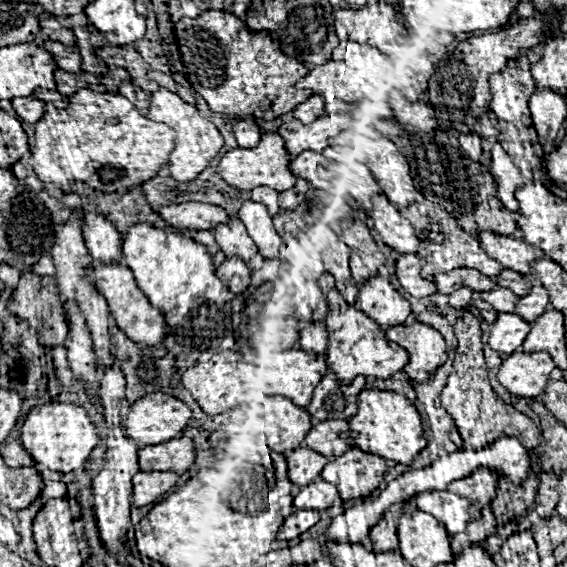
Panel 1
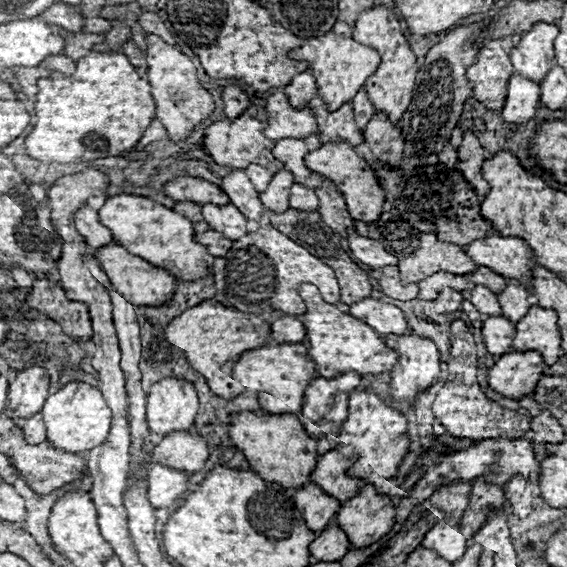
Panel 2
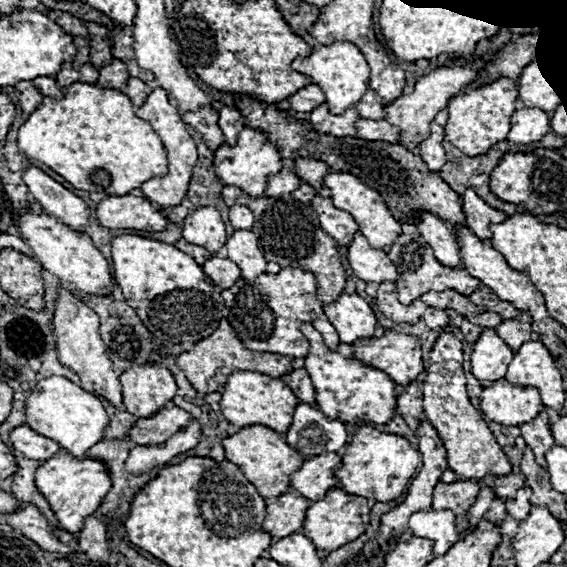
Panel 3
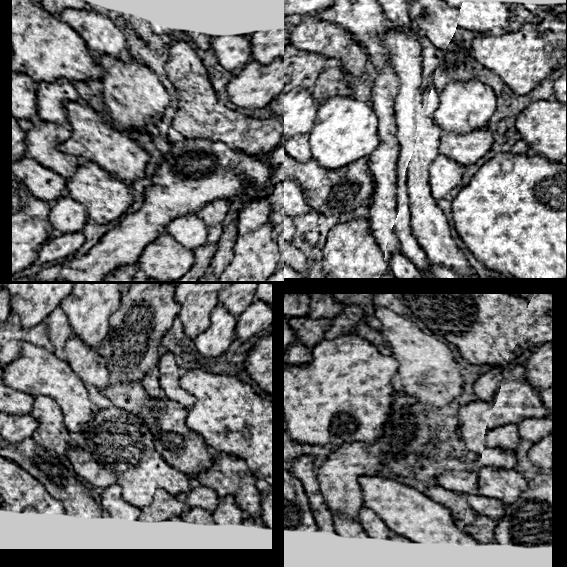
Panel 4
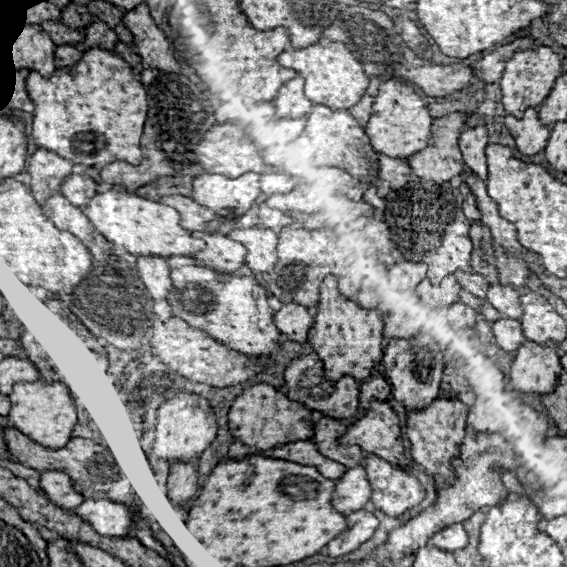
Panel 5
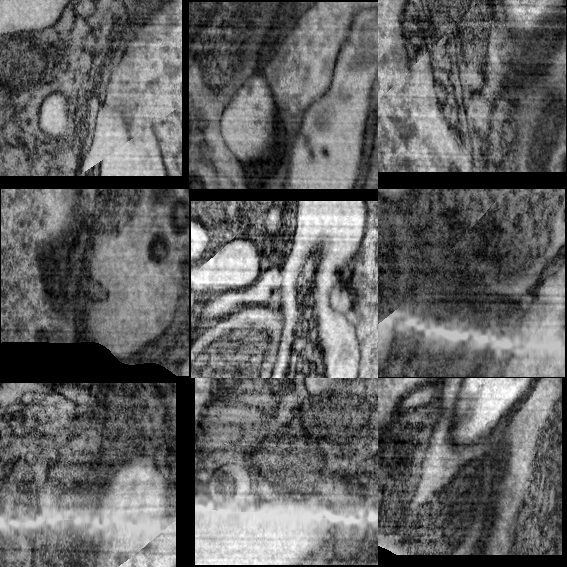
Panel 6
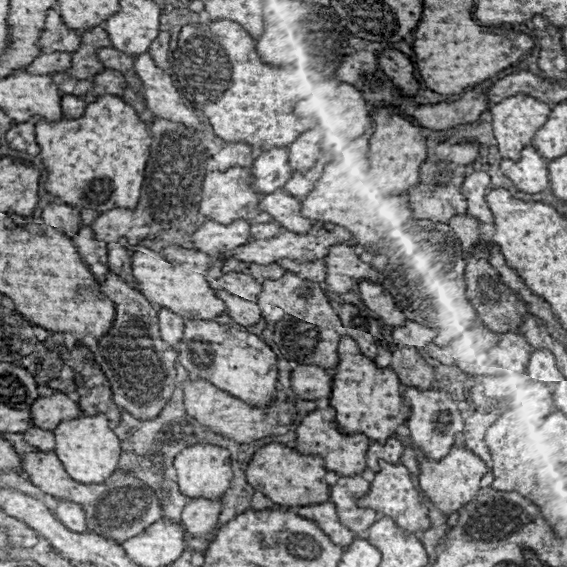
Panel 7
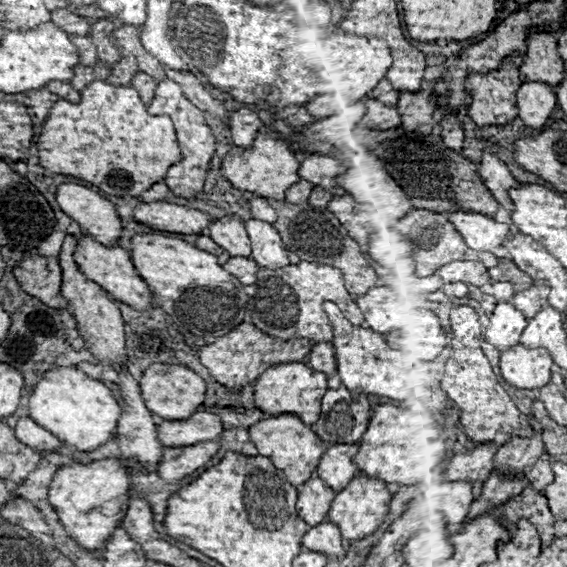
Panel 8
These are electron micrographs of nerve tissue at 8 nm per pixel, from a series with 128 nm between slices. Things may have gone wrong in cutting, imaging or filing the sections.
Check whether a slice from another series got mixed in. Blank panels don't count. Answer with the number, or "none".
6

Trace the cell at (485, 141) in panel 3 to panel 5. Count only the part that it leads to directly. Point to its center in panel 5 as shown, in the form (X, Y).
(528, 80)

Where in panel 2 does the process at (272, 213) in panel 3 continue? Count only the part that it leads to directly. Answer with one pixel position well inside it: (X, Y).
(307, 229)

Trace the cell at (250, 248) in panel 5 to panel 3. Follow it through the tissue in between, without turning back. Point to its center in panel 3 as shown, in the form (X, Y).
(204, 227)

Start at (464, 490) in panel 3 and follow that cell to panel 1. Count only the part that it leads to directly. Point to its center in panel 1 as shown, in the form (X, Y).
(478, 489)

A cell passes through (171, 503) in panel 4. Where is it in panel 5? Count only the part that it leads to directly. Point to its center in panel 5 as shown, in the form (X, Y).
(448, 293)

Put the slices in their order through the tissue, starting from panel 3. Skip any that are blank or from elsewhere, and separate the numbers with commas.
3, 8, 1, 2, 4, 7, 5

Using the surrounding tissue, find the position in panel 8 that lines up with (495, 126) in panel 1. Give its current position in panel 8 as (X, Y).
(481, 125)

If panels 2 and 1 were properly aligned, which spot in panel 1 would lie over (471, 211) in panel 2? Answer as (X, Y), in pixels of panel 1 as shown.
(500, 219)

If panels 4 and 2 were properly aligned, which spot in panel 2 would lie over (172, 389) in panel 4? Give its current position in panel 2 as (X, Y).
(468, 169)

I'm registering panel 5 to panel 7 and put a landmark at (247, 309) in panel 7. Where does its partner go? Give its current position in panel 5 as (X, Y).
(233, 251)

